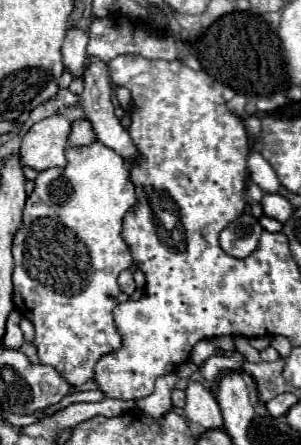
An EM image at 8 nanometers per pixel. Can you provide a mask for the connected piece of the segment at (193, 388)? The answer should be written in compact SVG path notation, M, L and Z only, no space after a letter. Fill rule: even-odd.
M190 383L186 387L186 417L200 423L204 429L222 429L224 419L216 397L204 389L200 383Z

